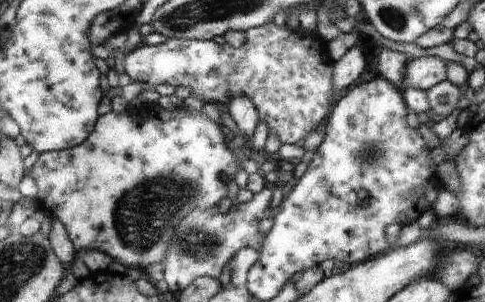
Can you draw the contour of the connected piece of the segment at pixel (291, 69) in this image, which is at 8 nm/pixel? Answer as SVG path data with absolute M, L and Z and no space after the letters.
M268 22L260 27L245 31L246 41L242 47L233 48L231 45L220 45L213 40L190 40L184 38L168 38L166 42L157 46L140 46L125 56L125 72L134 82L143 82L149 87L160 83L174 85L174 87L190 87L191 95L200 98L204 103L214 105L220 113L229 107L234 96L246 96L252 100L259 115L275 133L281 143L298 145L311 133L320 129L326 123L333 105L345 94L347 89L333 88L333 65L327 50L327 41L317 34L308 33L303 29L290 31L288 27L278 26Z

